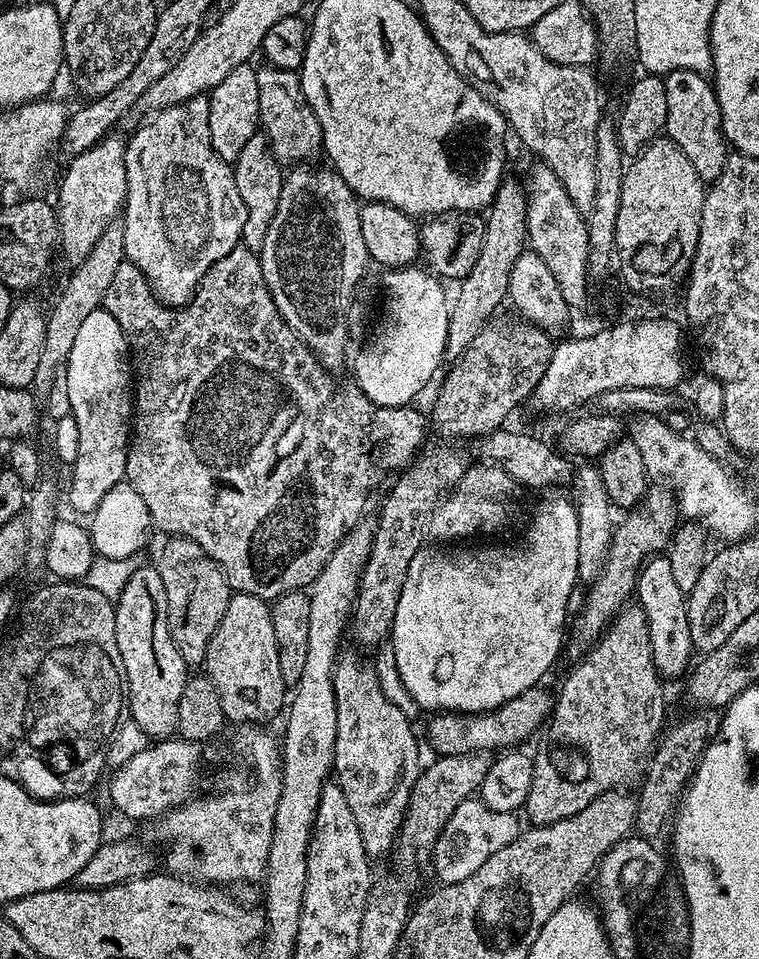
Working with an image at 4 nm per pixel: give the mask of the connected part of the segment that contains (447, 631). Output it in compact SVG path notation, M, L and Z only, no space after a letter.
M552 496L549 500L544 500L536 508L536 513L532 516L532 521L528 524L528 533L524 536L524 541L521 544L516 544L513 548L460 548L455 552L455 547L452 546L436 546L440 548L432 548L429 550L421 550L414 558L414 562L410 562L410 570L406 574L406 582L402 582L402 594L398 598L398 610L394 610L394 622L392 623L392 630L390 633L390 643L394 650L394 662L398 662L398 674L402 674L402 682L406 686L406 690L410 690L410 694L414 698L417 709L424 710L429 708L429 713L439 714L441 712L490 712L494 708L505 704L507 700L513 700L518 694L522 694L526 690L537 687L541 683L540 679L547 674L552 668L552 663L560 656L560 648L565 647L566 644L566 624L564 628L564 619L568 616L568 599L572 596L572 591L578 587L578 532L579 520L576 513L575 503L571 499L568 500L564 496Z

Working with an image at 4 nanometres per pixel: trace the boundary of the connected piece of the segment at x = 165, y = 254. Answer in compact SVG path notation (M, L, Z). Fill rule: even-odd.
M195 96L181 104L175 104L169 108L159 109L155 113L153 120L148 120L136 133L132 140L127 141L124 149L126 158L126 178L128 179L128 199L124 201L122 209L122 223L124 226L124 254L127 263L138 266L142 274L147 278L148 284L152 287L152 293L164 304L169 306L183 306L191 300L196 292L196 287L200 285L200 279L218 262L218 258L226 258L230 250L234 250L241 243L243 234L243 223L247 220L246 208L242 204L241 195L238 194L237 183L233 165L227 160L223 160L214 150L210 142L210 106L204 96Z

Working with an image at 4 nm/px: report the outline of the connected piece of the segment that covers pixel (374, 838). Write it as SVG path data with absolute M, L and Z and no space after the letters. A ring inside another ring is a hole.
M344 654L337 659L332 686L334 702L338 708L338 734L332 759L334 776L342 794L346 794L346 802L350 802L350 810L354 810L354 822L358 822L366 854L370 858L387 857L400 831L411 788L422 771L420 748L416 745L415 734L412 733L413 721L406 714L402 714L402 710L398 710L398 706L394 706L394 702L386 698L386 694L382 694L375 667L371 663L360 664L356 656Z

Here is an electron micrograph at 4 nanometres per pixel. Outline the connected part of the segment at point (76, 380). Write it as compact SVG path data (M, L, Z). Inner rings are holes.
M98 307L82 321L78 334L74 334L74 350L62 372L62 391L69 400L70 414L77 422L76 461L72 464L72 485L68 488L68 500L85 514L95 512L98 502L106 498L110 489L125 479L126 458L130 425L134 415L134 369L130 363L128 339L122 334L122 326L114 322L114 314Z

